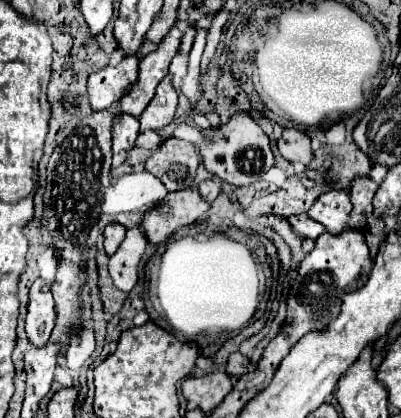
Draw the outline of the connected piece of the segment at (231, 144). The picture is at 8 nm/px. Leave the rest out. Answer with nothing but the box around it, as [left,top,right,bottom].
[198,111,274,187]

